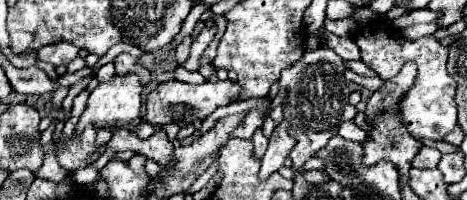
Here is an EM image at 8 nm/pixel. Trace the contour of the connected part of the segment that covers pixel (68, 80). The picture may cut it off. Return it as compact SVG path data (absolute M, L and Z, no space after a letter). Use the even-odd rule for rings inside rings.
M85 67L74 73L65 73L63 76L61 76L58 82L62 86L71 87L75 82L90 75L91 73L92 69L89 67Z

